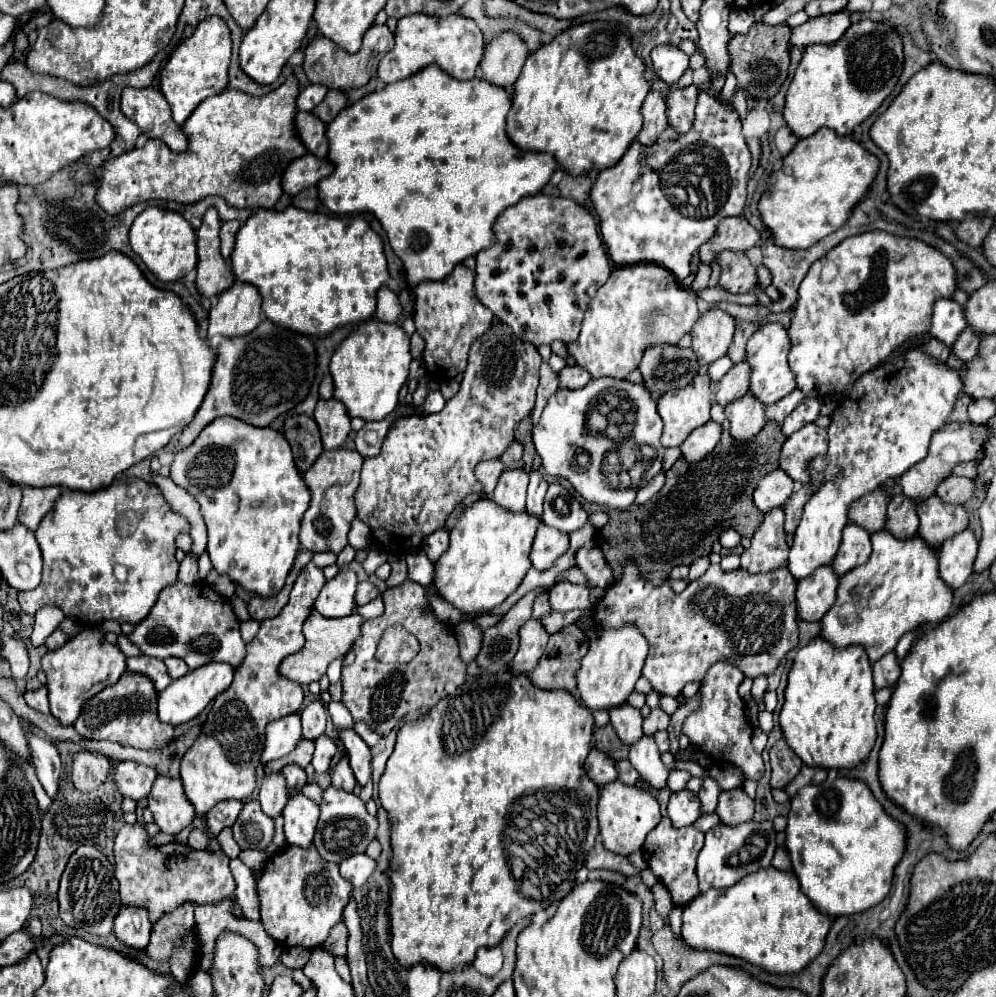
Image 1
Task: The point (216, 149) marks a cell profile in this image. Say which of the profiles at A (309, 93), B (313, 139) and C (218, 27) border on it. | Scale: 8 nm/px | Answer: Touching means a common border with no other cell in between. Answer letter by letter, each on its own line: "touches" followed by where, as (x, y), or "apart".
A: touches (297, 97)
B: touches (296, 132)
C: touches (202, 102)

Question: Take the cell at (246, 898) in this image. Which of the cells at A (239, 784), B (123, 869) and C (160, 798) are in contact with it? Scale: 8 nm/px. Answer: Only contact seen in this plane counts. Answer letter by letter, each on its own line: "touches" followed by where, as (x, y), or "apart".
A: apart
B: touches (235, 888)
C: apart

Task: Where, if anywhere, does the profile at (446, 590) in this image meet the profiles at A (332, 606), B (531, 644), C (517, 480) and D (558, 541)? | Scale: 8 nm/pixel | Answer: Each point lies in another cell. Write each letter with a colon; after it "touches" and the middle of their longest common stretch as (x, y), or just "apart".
A: apart
B: apart
C: touches (504, 508)
D: touches (531, 545)

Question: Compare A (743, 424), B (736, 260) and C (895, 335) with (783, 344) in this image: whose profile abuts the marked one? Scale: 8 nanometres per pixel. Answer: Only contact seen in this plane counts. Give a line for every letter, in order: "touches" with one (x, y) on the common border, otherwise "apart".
A: touches (756, 398)
B: apart
C: touches (787, 359)

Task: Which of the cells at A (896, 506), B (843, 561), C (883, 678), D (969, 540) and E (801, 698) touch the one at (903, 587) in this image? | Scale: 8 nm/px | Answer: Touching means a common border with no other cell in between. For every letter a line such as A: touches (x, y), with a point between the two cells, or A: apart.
A: touches (897, 537)
B: touches (863, 563)
C: touches (882, 656)
D: touches (939, 573)
E: touches (846, 646)

